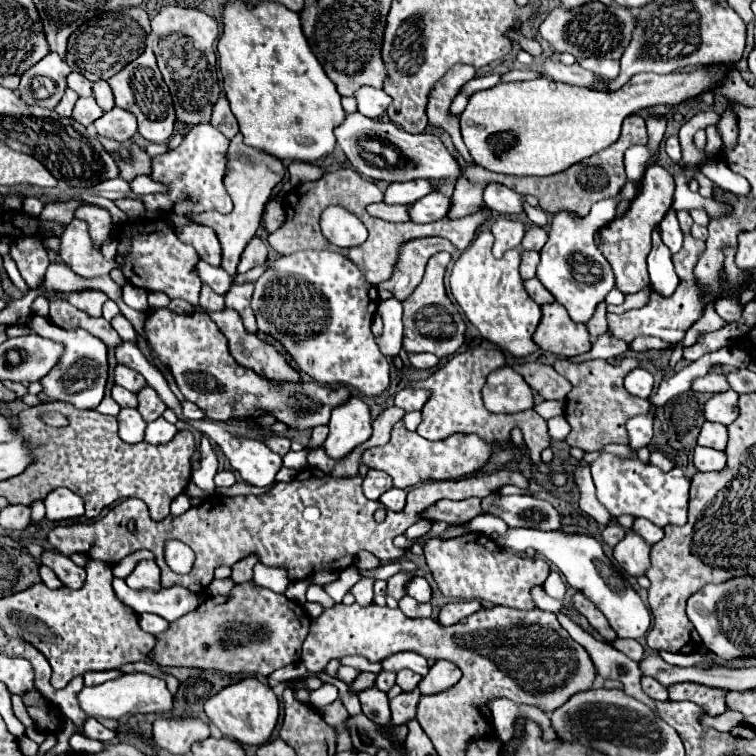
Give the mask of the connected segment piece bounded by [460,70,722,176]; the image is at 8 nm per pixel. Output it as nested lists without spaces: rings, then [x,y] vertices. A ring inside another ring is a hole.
[[[696,70],[692,74],[666,74],[666,76],[636,74],[628,84],[624,84],[616,92],[596,92],[590,88],[566,86],[562,82],[548,80],[544,76],[530,82],[500,82],[488,90],[480,90],[470,96],[466,110],[460,114],[462,138],[474,162],[492,172],[516,176],[548,176],[562,172],[572,164],[578,164],[584,158],[590,158],[592,154],[598,154],[606,146],[614,144],[620,136],[620,126],[626,116],[656,104],[676,106],[716,86],[720,78],[722,74],[714,74],[714,70]]]

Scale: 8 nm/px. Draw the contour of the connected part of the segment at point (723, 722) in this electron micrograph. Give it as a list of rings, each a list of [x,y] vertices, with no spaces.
[[[727,709],[727,711],[717,717],[705,714],[700,719],[700,722],[706,728],[712,727],[720,732],[729,732],[734,726],[743,722],[743,715],[737,711]]]

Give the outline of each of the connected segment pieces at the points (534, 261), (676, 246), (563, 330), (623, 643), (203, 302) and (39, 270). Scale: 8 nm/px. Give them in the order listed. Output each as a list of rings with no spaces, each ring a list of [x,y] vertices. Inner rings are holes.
[[[522,252],[520,276],[522,276],[524,280],[528,280],[528,278],[534,278],[538,262],[540,262],[540,254],[538,254],[538,252]]]
[[[670,210],[670,212],[664,216],[664,220],[662,220],[662,242],[670,248],[672,254],[676,254],[676,252],[680,252],[680,248],[682,248],[682,238],[684,238],[684,234],[682,234],[682,230],[680,230],[680,226],[678,226],[676,212]]]
[[[558,302],[542,306],[542,320],[534,334],[534,342],[558,356],[580,356],[590,350],[590,334],[584,324],[574,324]]]
[[[617,638],[611,643],[617,650],[626,654],[630,659],[639,662],[639,657],[643,654],[643,648],[639,648],[639,642],[634,639]]]
[[[202,286],[202,292],[200,292],[200,300],[198,300],[198,306],[194,306],[194,312],[218,312],[218,310],[224,310],[224,298],[218,296],[214,290],[210,290],[208,286]]]
[[[20,238],[20,240],[12,242],[10,254],[16,260],[18,270],[20,270],[22,278],[26,280],[26,284],[32,290],[36,290],[44,280],[46,268],[50,266],[44,244],[38,238]]]

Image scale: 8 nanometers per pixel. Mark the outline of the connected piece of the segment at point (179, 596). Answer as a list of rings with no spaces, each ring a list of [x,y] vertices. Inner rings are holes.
[[[114,578],[112,582],[116,596],[130,606],[134,612],[154,612],[162,616],[168,622],[174,622],[182,618],[184,614],[192,612],[194,608],[200,606],[202,598],[198,594],[190,594],[180,586],[174,588],[164,588],[162,592],[150,592],[150,590],[132,590],[122,578]]]

